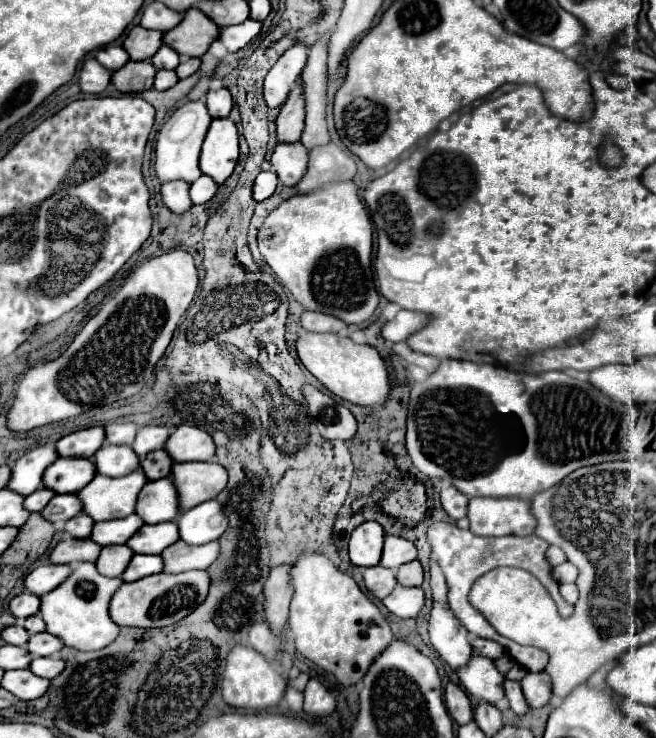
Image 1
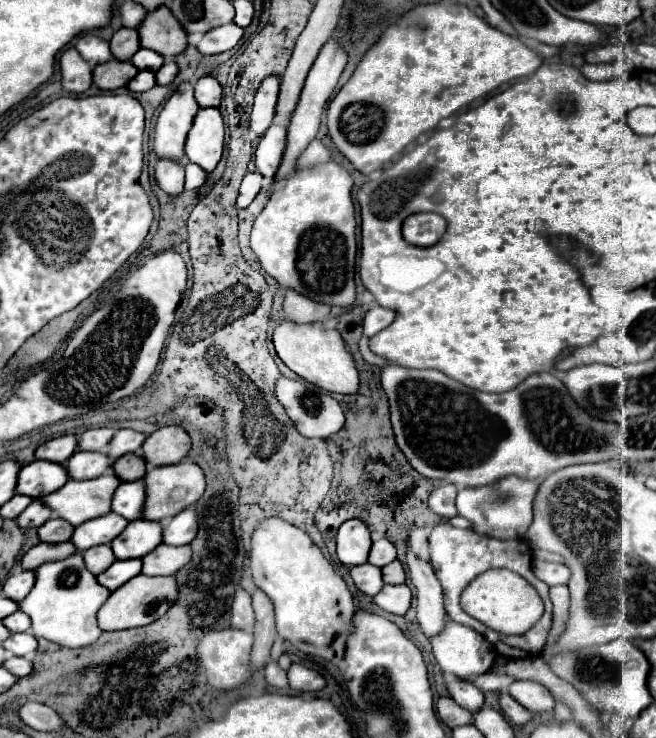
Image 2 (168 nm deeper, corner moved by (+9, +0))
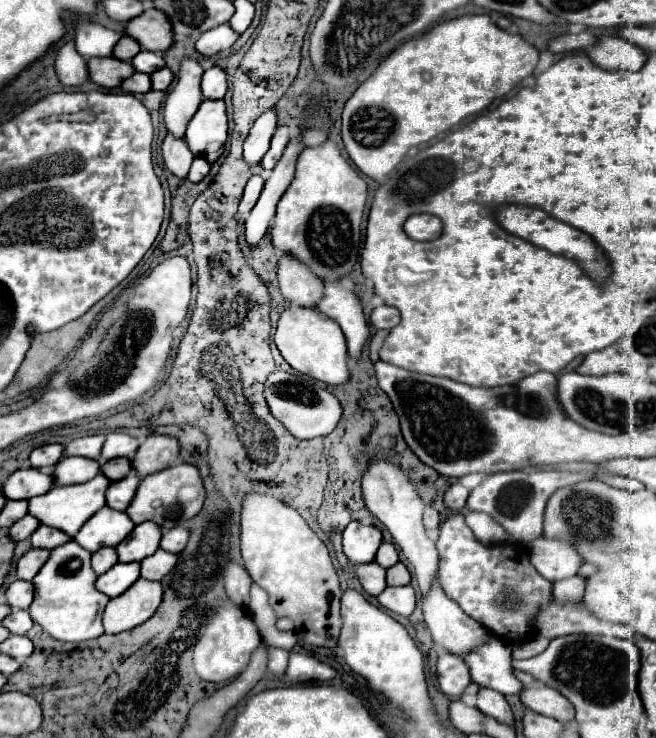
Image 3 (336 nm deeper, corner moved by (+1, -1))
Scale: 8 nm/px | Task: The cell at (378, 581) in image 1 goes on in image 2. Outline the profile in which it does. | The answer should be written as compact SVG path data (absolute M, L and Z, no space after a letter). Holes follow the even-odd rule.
M370 563L356 565L356 567L350 569L350 575L352 575L352 579L354 579L354 585L356 585L362 593L366 593L366 595L370 595L370 597L374 597L374 595L384 587L382 571L380 571L380 567L376 567L376 565L370 565Z

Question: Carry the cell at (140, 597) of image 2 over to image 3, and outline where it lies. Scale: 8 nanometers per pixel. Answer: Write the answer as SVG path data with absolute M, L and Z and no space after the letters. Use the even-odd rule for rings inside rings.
M138 578L136 584L132 584L132 588L128 588L128 592L124 592L122 596L116 596L108 602L104 616L102 616L106 634L120 634L120 632L136 628L138 624L144 624L148 618L152 618L152 614L156 614L162 598L164 598L164 588L160 582Z

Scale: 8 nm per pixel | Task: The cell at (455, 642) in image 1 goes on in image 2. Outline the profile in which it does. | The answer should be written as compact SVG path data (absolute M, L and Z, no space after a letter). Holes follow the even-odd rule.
M406 543L406 565L408 565L412 585L416 587L416 601L418 601L416 617L426 637L432 637L436 635L436 631L440 631L440 627L444 627L444 619L446 619L440 581L432 565L428 561L418 559L412 553L410 543Z

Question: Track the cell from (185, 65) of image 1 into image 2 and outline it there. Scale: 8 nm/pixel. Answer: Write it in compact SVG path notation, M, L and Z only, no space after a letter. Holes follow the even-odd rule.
M168 61L168 63L164 63L164 65L154 73L154 75L156 75L156 83L158 83L158 85L170 85L170 83L174 81L176 73L178 73L178 65L176 65L174 61Z

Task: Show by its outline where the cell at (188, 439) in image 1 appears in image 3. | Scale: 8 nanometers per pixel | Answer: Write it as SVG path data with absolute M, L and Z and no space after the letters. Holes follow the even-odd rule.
M152 434L146 438L146 442L140 444L136 456L132 458L132 468L138 474L154 474L168 466L172 466L180 456L180 442L174 436L164 434Z

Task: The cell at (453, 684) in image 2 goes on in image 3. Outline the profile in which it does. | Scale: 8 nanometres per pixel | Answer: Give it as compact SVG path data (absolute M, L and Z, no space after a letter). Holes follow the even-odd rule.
M440 654L438 656L438 684L448 696L462 696L466 686L472 682L468 666L460 656Z

